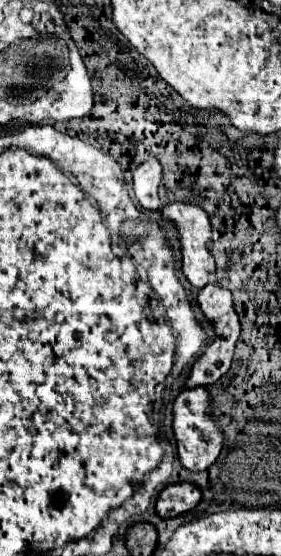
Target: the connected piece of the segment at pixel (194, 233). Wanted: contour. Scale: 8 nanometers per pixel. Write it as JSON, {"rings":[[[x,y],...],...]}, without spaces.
{"rings":[[[169,203],[161,209],[161,217],[169,219],[175,223],[177,233],[179,233],[179,243],[181,243],[181,271],[185,279],[197,287],[203,289],[209,283],[215,283],[215,259],[211,257],[207,249],[207,241],[211,239],[211,223],[207,213],[199,205],[187,205],[187,203]]]}

